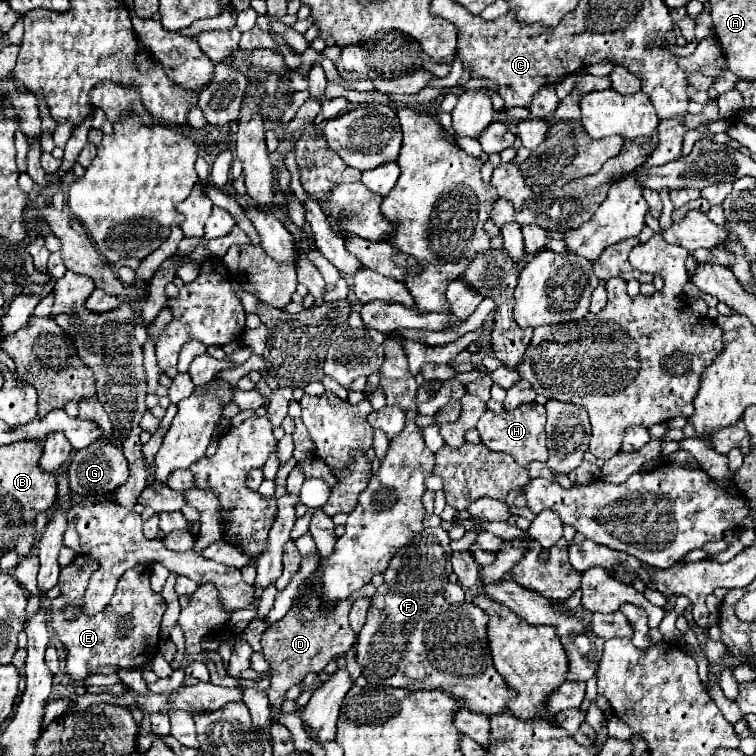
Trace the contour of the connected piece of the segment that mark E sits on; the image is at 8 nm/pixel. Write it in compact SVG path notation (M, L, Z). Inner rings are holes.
M73 561L71 565L61 569L59 587L61 595L51 599L51 613L53 614L53 629L57 637L61 639L65 651L67 651L67 673L81 681L89 675L91 669L99 665L115 665L123 669L139 669L153 661L157 649L159 649L159 625L161 617L167 609L167 601L155 593L149 585L151 569L149 565L137 565L123 573L123 577L117 583L115 595L111 603L93 617L77 617L73 621L67 621L61 613L65 605L83 605L83 595L87 581L91 573L97 569L95 561L89 561L85 565L79 565Z

